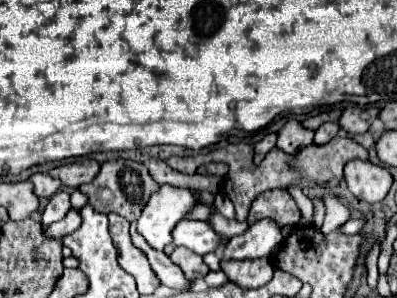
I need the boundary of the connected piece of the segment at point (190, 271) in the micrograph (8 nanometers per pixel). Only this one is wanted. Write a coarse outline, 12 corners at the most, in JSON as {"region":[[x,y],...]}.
{"region":[[176,247],[170,259],[188,279],[210,271],[200,255]]}

